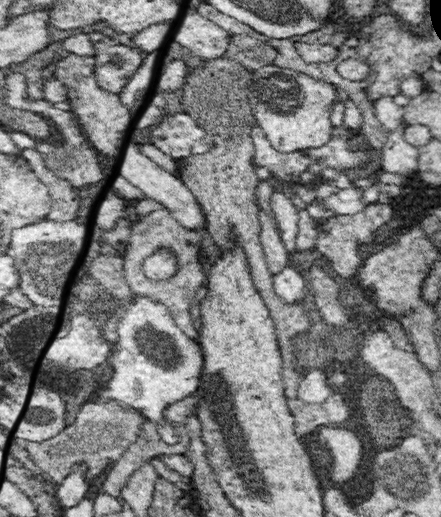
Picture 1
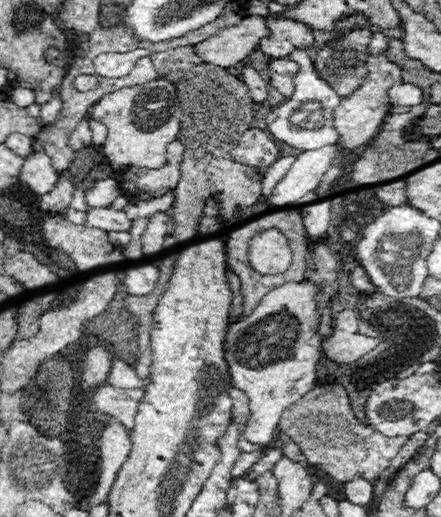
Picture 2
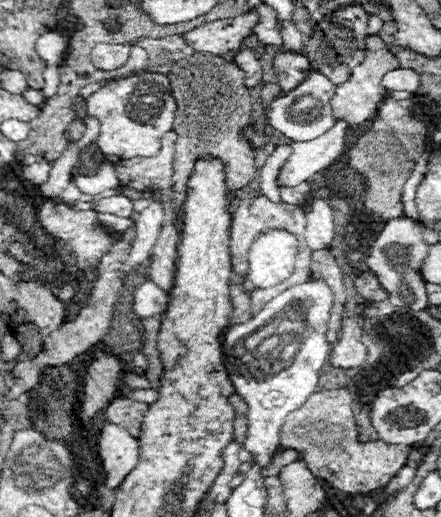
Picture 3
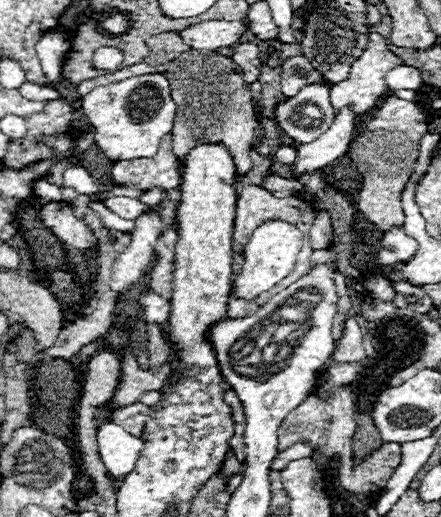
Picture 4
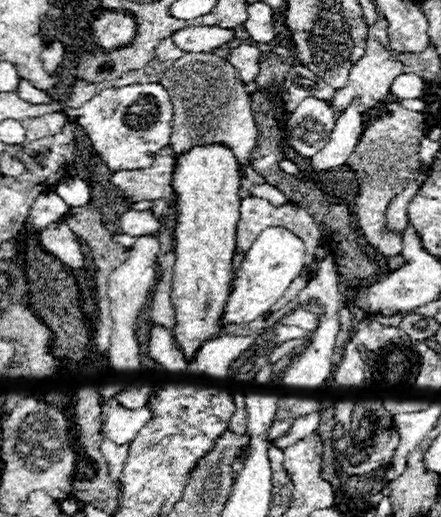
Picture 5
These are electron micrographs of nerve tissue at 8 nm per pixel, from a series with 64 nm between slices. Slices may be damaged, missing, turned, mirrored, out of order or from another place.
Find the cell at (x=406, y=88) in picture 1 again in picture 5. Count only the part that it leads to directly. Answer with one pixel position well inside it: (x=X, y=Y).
(x=5, y=77)

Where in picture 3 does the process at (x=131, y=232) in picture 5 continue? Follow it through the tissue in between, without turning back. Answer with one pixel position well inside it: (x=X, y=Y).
(x=121, y=206)

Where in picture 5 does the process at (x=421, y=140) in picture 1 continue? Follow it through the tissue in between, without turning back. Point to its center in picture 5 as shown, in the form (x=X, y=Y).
(x=11, y=132)

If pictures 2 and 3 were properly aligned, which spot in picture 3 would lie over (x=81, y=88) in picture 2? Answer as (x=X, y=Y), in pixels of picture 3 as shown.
(x=78, y=78)

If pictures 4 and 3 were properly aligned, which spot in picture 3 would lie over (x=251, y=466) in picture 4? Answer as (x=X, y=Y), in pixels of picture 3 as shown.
(x=251, y=466)

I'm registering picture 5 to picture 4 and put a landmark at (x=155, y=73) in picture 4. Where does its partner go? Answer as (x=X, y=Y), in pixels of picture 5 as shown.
(x=155, y=82)

